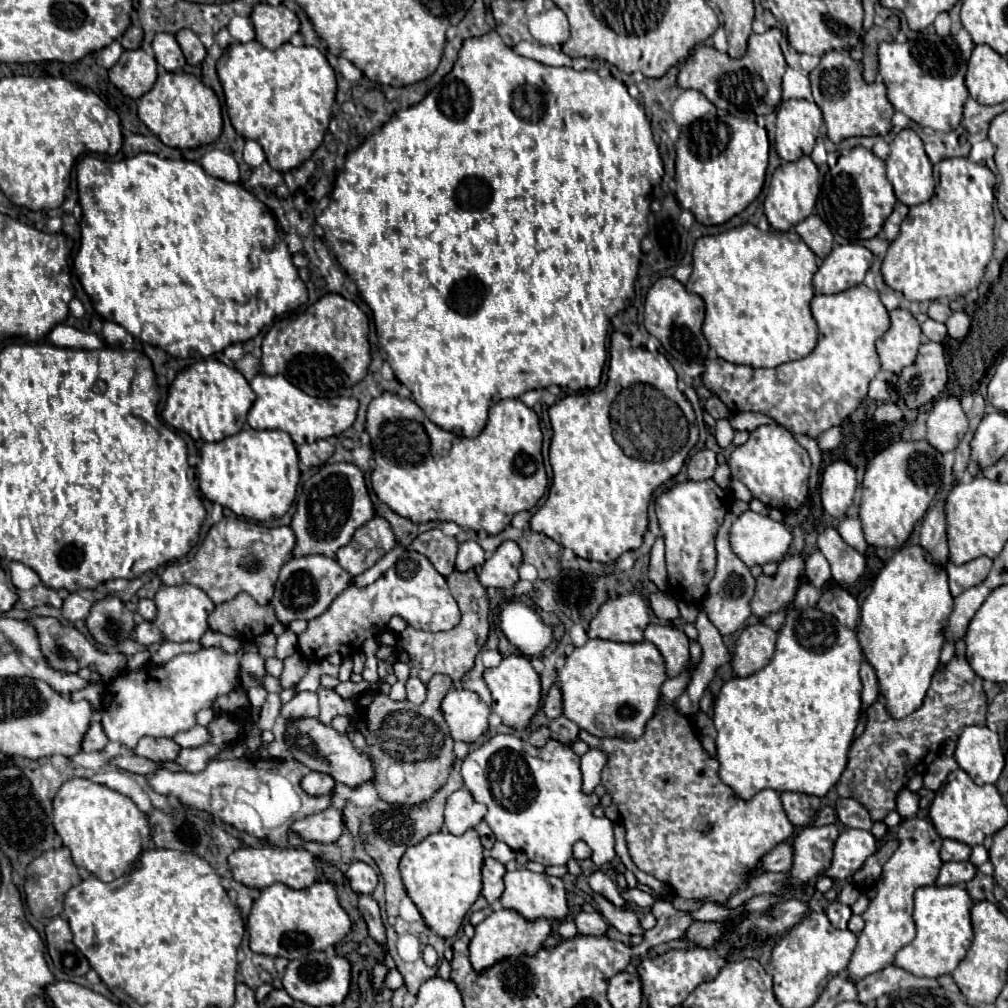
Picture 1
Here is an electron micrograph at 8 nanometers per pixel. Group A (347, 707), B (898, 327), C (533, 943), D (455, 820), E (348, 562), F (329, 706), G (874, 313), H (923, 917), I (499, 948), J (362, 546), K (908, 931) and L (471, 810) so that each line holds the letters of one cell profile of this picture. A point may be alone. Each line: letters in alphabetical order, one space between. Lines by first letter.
A F
B
C I
D L
E J
G
H
K

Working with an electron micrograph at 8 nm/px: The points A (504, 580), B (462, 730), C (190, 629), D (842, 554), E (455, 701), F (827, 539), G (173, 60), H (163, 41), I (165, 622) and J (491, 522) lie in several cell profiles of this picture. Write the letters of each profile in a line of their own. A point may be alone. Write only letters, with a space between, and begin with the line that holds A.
A
B E
C I
D F
G H
J

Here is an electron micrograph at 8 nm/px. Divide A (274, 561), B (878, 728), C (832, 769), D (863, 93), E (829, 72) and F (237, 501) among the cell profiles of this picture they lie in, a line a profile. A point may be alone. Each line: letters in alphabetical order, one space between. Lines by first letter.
A
B
C
D E
F

